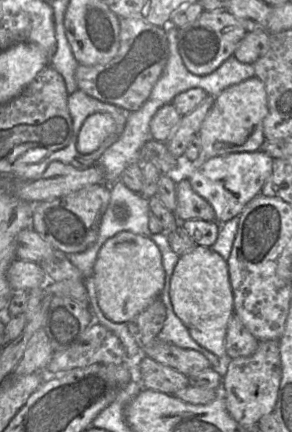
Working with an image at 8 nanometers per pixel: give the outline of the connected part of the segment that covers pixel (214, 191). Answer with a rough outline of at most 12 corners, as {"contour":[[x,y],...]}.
{"contour":[[263,150],[191,168],[192,189],[218,223],[261,193],[273,158]]}

